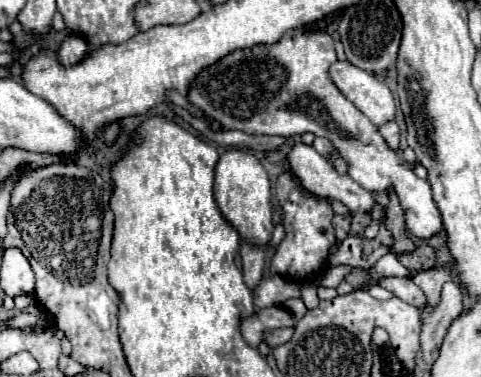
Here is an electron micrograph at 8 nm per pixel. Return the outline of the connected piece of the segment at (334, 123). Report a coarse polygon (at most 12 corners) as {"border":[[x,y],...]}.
{"border":[[290,30],[204,68],[186,98],[220,130],[328,138],[420,240],[432,188],[330,80],[334,40]]}

